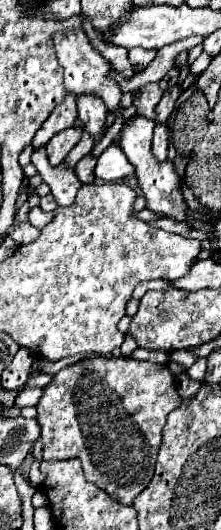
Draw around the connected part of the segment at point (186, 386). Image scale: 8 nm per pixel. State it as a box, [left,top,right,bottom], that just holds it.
[177,373,201,399]

